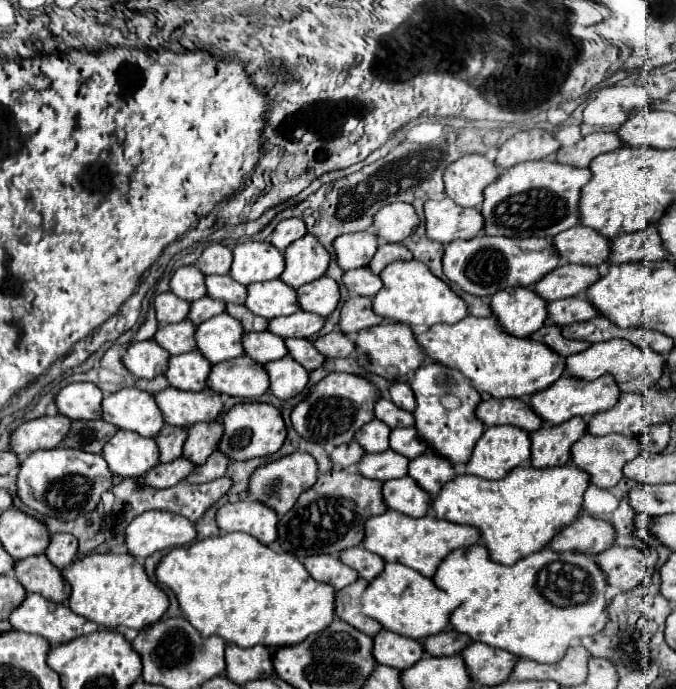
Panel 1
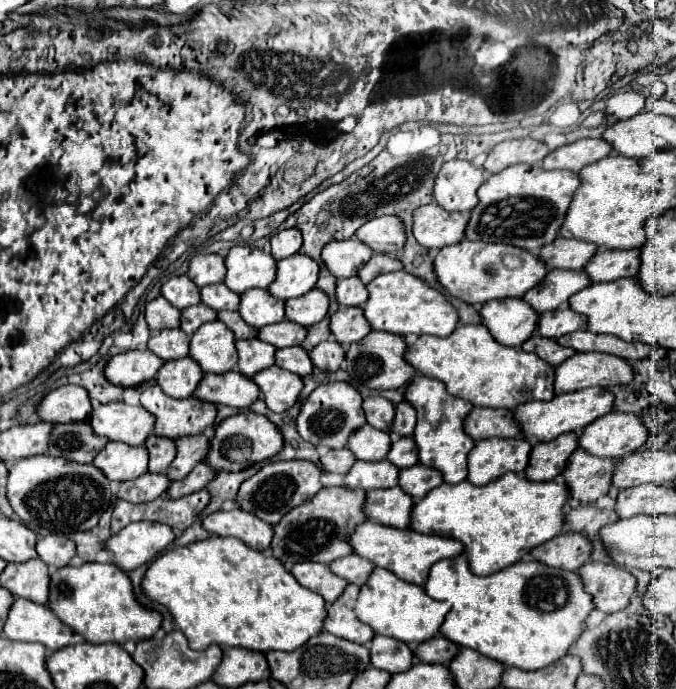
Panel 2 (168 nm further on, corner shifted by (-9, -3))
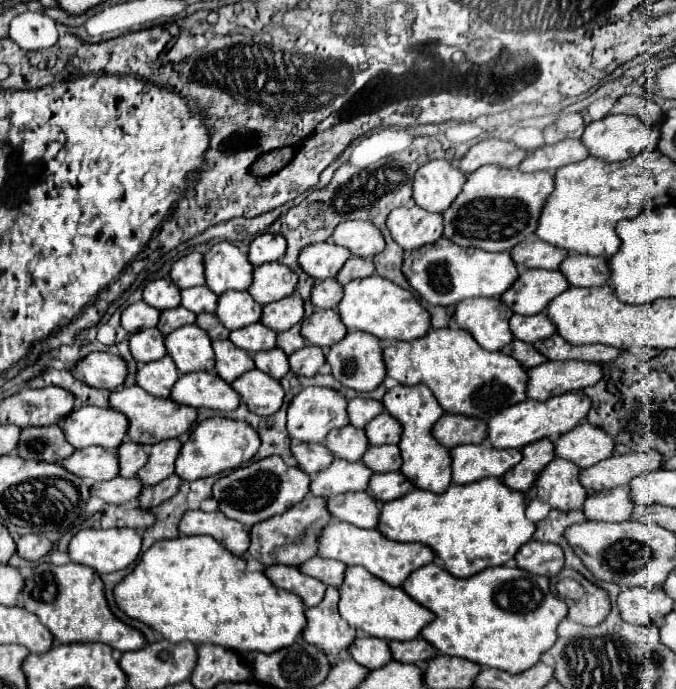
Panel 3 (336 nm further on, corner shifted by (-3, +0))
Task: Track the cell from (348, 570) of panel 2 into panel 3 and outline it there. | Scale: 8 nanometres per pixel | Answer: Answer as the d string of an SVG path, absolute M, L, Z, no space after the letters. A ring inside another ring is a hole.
M319 555L311 557L311 561L303 563L299 569L303 569L305 575L311 575L331 587L339 587L343 583L343 577L347 571L347 567L343 563L339 563L335 559L325 559Z

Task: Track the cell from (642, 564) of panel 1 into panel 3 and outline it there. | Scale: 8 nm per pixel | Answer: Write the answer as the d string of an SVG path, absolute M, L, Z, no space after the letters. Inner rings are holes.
M565 567L555 579L551 579L553 583L557 583L557 581L561 581L561 579L565 579L565 577L571 577L571 579L575 579L575 581L579 581L581 585L583 585L583 589L585 589L585 593L583 593L583 597L579 599L579 601L567 601L567 605L569 605L569 615L567 615L567 619L573 619L573 621L577 621L577 623L581 623L581 625L599 625L605 617L607 617L607 613L611 611L611 601L609 601L609 593L605 591L605 589L601 589L601 587L597 587L597 585L593 585L591 581L587 581L579 571L575 571L575 569L569 569L569 567Z

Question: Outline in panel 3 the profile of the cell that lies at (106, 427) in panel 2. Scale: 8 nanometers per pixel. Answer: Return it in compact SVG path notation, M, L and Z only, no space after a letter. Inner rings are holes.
M95 405L79 407L79 409L71 411L61 421L61 427L65 429L67 441L77 449L83 449L83 447L89 447L89 445L99 445L99 447L105 447L109 451L115 451L115 449L119 449L119 445L127 437L127 417L123 417L123 413L119 413L111 407L105 407L105 409L95 407Z

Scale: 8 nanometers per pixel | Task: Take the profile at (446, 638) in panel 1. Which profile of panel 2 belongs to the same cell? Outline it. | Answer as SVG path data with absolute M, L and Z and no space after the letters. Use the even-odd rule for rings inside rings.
M435 636L431 640L425 640L417 646L413 646L413 656L427 664L449 664L453 656L457 654L457 646L443 636Z

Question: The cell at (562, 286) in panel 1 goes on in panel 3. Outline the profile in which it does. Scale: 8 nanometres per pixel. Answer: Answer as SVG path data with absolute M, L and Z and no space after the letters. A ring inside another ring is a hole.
M529 269L519 275L515 285L507 289L501 299L519 315L533 315L545 311L549 301L567 289L567 277L559 271Z

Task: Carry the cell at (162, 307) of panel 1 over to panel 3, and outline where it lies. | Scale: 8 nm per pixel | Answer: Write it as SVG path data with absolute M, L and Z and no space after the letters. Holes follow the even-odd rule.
M137 301L133 305L129 305L123 315L121 315L121 325L125 331L129 333L135 333L135 331L141 331L141 329L147 329L147 327L157 327L159 323L159 309L147 305L145 301Z

